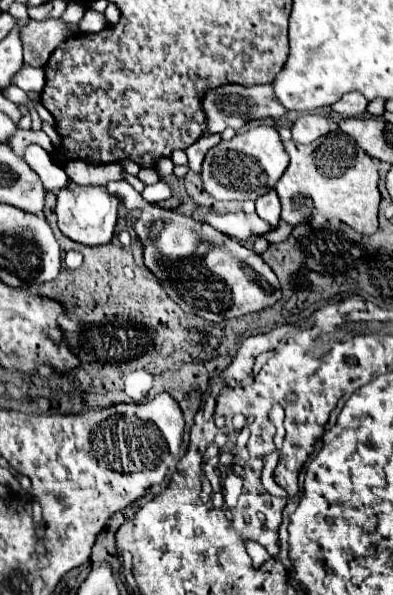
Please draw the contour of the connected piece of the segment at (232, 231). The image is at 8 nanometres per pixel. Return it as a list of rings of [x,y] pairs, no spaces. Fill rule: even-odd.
[[[238,212],[238,214],[204,214],[204,222],[214,226],[216,230],[220,230],[226,236],[238,238],[238,240],[246,240],[250,236],[262,236],[266,232],[270,232],[270,224],[264,224],[264,220],[260,220],[260,216],[254,214],[246,214],[246,212]]]

